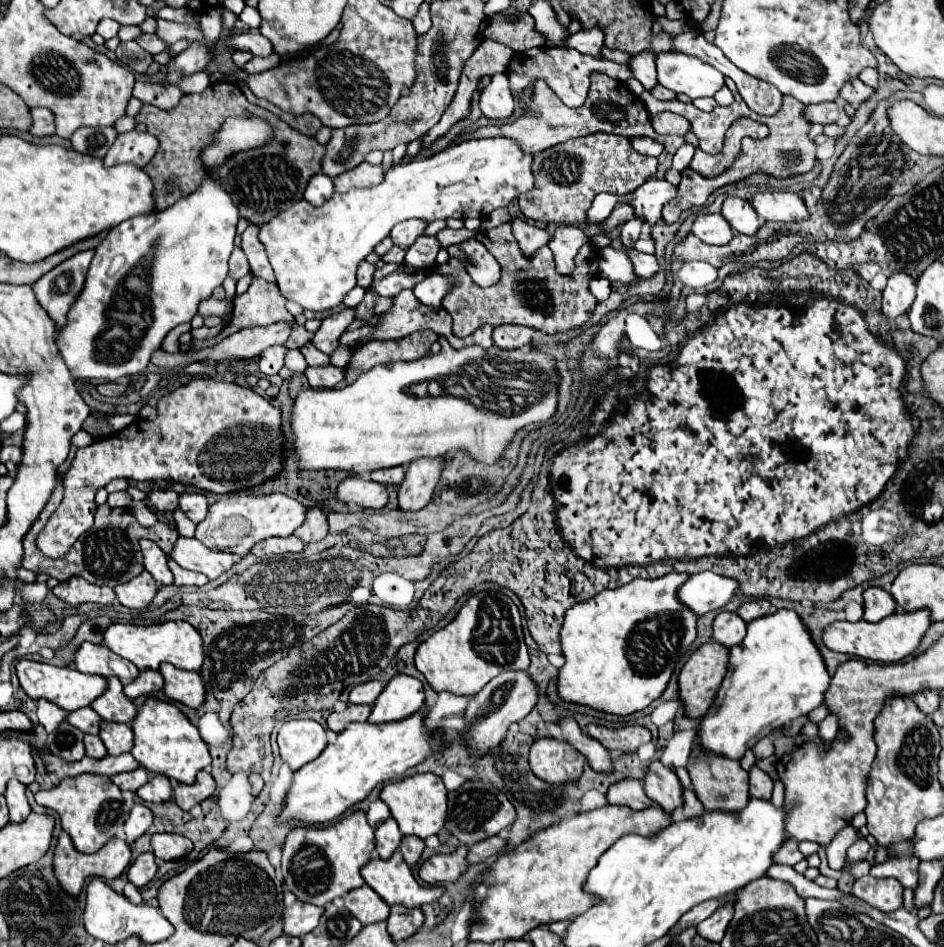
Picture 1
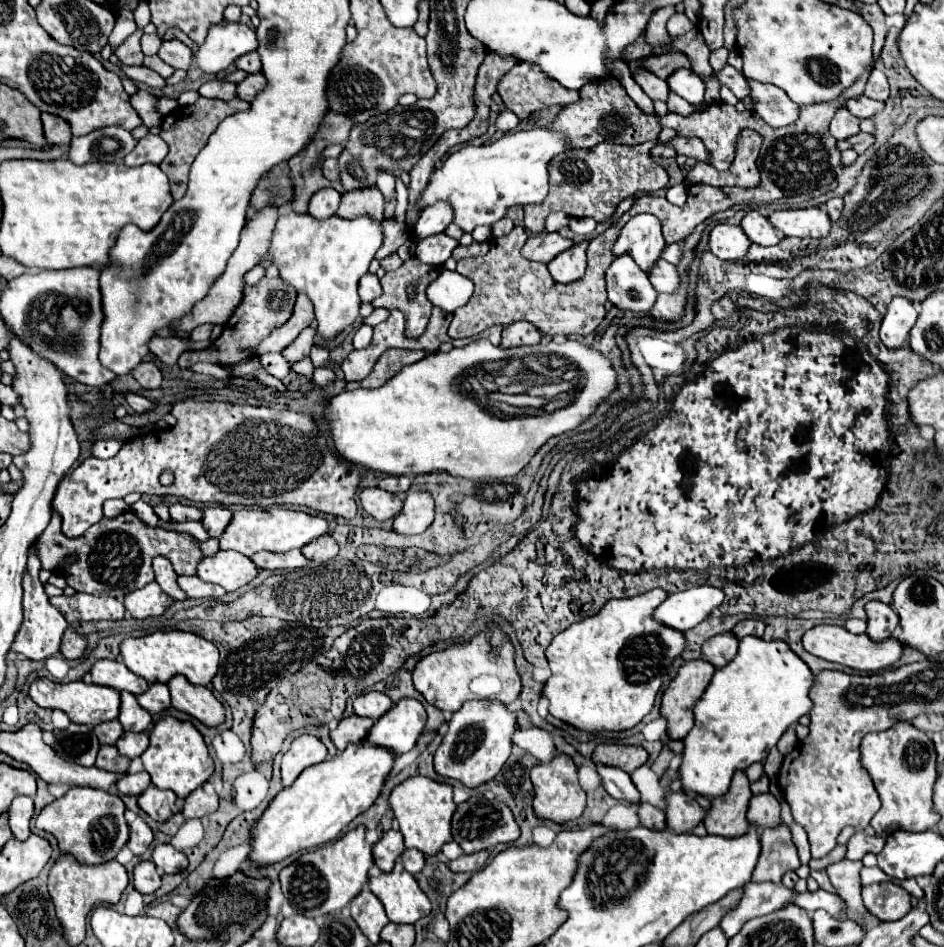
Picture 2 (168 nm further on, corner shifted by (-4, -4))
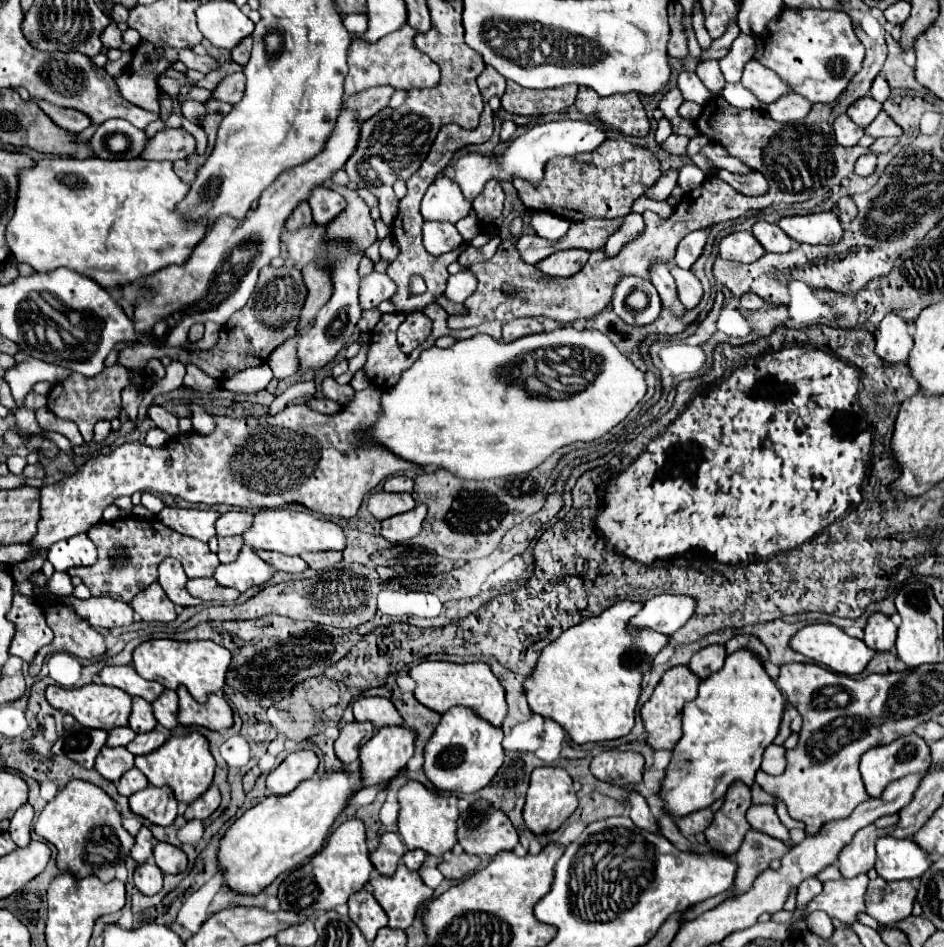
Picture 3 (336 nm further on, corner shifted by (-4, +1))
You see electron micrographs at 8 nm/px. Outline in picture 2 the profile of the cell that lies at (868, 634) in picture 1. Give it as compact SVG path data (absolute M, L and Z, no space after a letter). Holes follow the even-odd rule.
M814 626L804 634L802 646L804 650L808 650L810 654L822 660L838 662L842 666L848 666L860 672L878 672L878 670L890 668L902 656L902 650L904 650L904 646L894 638L888 638L884 642L872 642L866 634L852 634L842 626Z

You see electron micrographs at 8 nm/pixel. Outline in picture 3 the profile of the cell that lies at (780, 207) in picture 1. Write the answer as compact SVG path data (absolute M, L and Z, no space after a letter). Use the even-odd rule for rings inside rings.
M834 211L782 217L778 227L792 239L810 245L830 245L840 241L842 227Z

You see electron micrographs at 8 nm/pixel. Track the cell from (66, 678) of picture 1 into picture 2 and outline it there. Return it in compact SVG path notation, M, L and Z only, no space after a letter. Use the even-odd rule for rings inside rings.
M38 678L30 686L30 696L40 708L50 708L50 710L62 710L68 714L68 718L76 724L86 724L86 726L98 726L102 722L110 722L118 718L120 712L120 692L112 690L110 686L96 686L96 684L86 684L82 680L70 682L70 684L58 684L48 678Z

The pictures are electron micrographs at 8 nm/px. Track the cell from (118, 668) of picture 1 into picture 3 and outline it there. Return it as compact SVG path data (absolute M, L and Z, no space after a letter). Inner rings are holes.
M120 665L120 667L104 667L100 671L100 681L104 685L110 687L118 687L122 691L126 691L128 695L136 695L142 697L146 701L154 701L164 687L156 681L146 681L144 677L140 677L132 665Z

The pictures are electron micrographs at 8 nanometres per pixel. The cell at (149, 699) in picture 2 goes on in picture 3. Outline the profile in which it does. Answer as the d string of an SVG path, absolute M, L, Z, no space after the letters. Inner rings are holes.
M164 689L162 695L152 701L152 709L154 709L154 717L160 725L164 725L166 729L176 727L176 723L178 723L178 719L176 719L176 713L178 713L178 695L176 695L176 691Z

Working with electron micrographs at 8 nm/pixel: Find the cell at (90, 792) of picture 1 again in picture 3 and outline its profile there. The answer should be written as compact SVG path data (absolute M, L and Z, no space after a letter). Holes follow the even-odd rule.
M78 779L70 781L50 803L46 803L36 819L34 831L56 845L56 865L60 871L70 871L76 877L96 875L102 881L114 879L116 867L124 863L134 841L122 827L122 815L116 809L116 801L98 785Z

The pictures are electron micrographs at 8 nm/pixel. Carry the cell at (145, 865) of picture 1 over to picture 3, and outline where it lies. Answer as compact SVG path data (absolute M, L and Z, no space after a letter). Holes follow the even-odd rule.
M148 859L136 867L134 885L144 895L156 895L162 889L162 871L158 869L158 865L152 859Z

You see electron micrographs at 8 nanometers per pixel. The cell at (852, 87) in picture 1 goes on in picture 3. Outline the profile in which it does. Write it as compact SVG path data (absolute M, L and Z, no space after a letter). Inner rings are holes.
M862 97L856 103L852 103L846 113L852 117L852 121L856 121L856 125L866 127L866 125L870 125L876 119L876 115L880 111L882 111L882 103L878 103L872 97Z

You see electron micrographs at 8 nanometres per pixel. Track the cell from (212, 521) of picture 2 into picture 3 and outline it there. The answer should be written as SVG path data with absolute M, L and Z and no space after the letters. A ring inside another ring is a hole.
M228 511L220 513L216 521L216 535L226 537L226 535L240 535L248 525L252 523L252 513L248 511Z

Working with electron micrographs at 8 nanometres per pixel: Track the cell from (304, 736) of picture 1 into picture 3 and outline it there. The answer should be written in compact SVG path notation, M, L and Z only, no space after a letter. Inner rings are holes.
M300 749L290 753L266 779L268 795L284 795L296 789L296 785L312 777L318 769L318 755L312 749Z

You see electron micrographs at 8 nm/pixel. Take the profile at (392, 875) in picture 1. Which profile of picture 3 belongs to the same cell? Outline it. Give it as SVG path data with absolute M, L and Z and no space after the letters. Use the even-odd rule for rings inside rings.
M398 863L394 875L380 875L370 879L374 887L374 897L386 911L392 929L406 929L412 925L418 909L428 903L434 895L430 887L426 887L418 875L418 871L410 871L404 863Z

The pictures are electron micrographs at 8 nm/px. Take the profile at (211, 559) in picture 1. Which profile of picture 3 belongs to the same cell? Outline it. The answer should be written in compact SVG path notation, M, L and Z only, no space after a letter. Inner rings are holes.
M242 547L236 561L220 563L216 567L214 579L224 587L234 587L238 591L246 591L252 585L266 583L274 575L274 569L264 563L252 547Z

